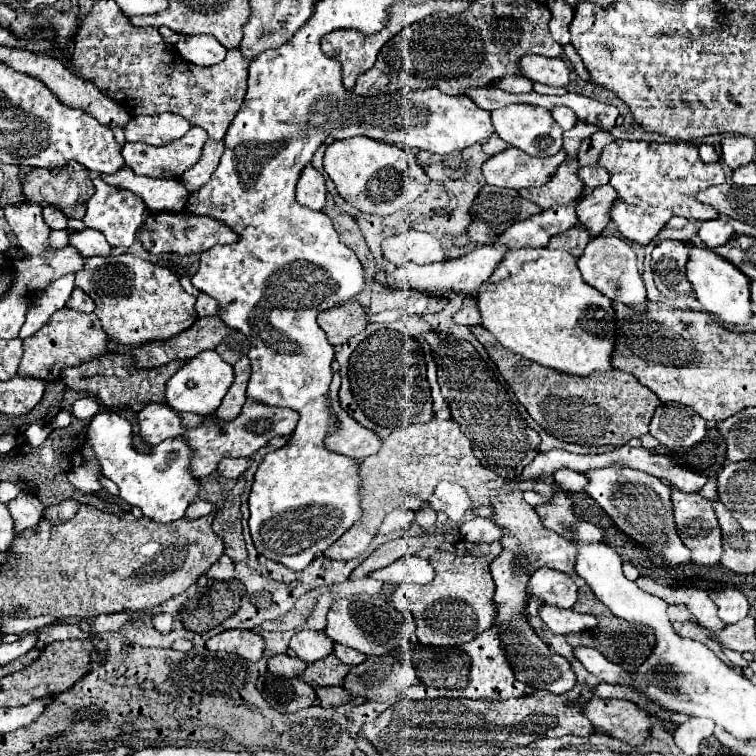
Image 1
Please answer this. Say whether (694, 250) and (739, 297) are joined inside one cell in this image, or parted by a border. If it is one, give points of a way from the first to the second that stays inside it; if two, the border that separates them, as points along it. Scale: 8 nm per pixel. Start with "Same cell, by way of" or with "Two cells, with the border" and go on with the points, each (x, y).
Same cell, by way of (713, 277)

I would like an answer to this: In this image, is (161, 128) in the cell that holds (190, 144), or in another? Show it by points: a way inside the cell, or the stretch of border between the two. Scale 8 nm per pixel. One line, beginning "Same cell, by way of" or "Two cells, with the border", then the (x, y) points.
Two cells, with the border (126, 142), (141, 142), (156, 146), (168, 145), (169, 143), (175, 142), (176, 140), (181, 139), (181, 137), (184, 137), (191, 130), (192, 126)

